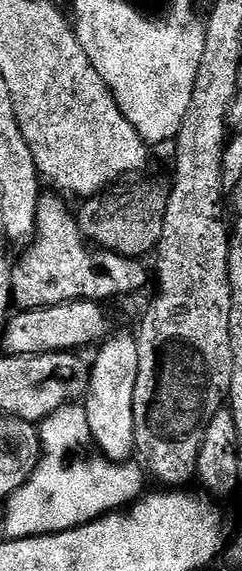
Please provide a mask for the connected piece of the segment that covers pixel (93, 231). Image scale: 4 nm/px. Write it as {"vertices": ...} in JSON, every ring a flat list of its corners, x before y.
{"vertices":[[134,183,123,191,114,190,118,189,91,195,82,208,77,208,78,230,95,248,111,251,124,259,146,257,157,248,164,233,167,188,158,183]]}

